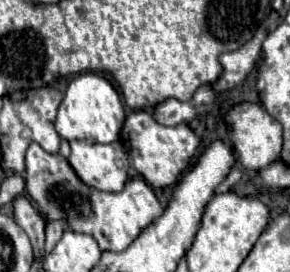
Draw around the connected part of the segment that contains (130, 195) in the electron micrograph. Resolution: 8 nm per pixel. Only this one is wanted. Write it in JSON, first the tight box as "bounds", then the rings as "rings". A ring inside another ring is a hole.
{"bounds":[26,143,164,251],"rings":[[[30,143],[26,151],[26,193],[38,205],[46,221],[50,221],[50,207],[60,207],[68,229],[74,233],[92,235],[102,251],[124,251],[148,223],[164,213],[152,187],[142,179],[128,179],[120,193],[106,193],[88,187],[72,165],[62,155],[44,151],[38,143]]]}

